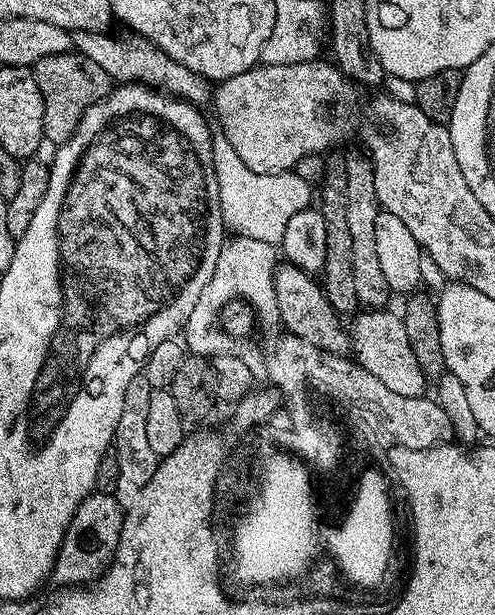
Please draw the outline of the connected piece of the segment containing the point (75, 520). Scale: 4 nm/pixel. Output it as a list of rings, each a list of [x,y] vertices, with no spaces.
[[[94,491],[90,496],[86,496],[81,506],[77,506],[77,514],[73,514],[65,530],[65,538],[51,568],[52,582],[59,584],[58,587],[68,588],[86,586],[98,580],[115,559],[124,511],[114,495]]]

